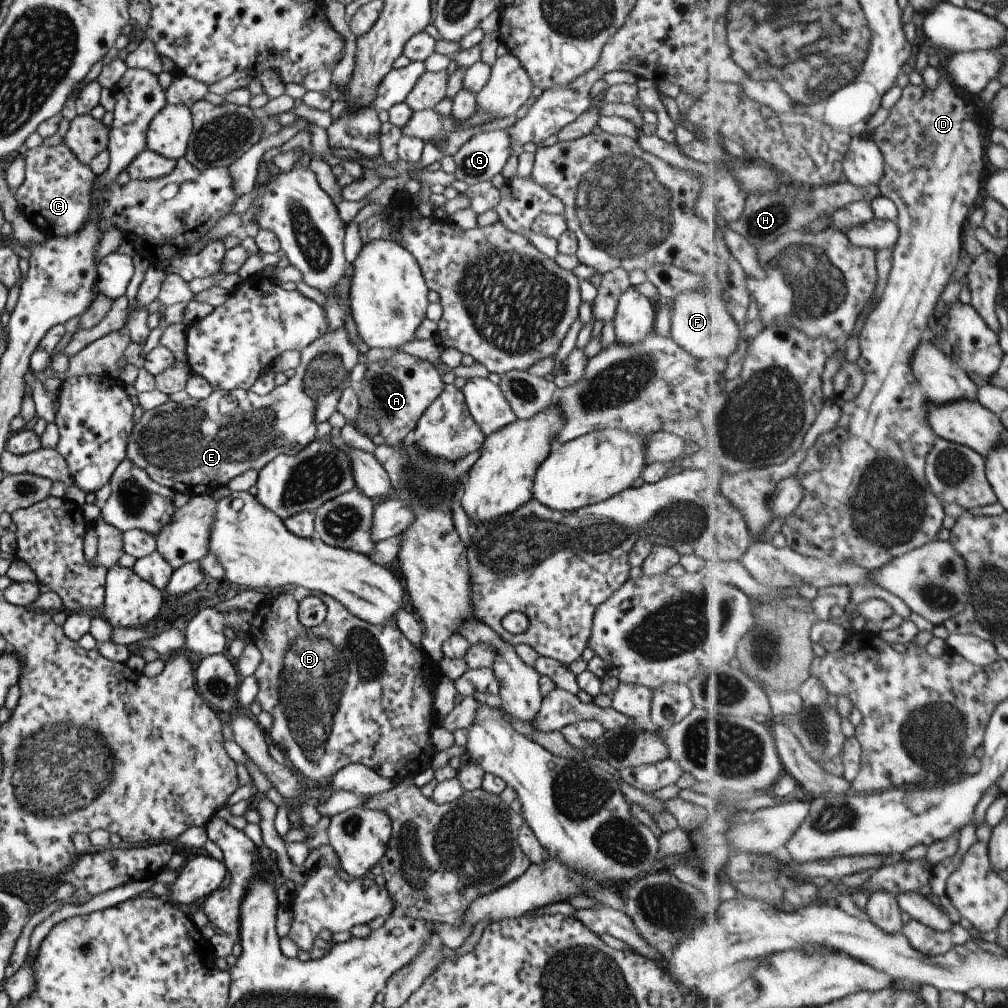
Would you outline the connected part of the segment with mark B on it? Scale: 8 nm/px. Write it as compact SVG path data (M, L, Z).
M304 587L285 591L253 613L249 632L262 654L262 662L253 675L259 684L255 700L272 716L269 742L286 752L297 772L308 783L316 781L317 786L321 778L334 776L348 764L363 764L395 784L430 768L435 753L430 736L436 722L437 660L429 660L422 648L416 648L400 631L396 619L386 626L368 624L323 593L318 598L326 604L324 622L315 627L304 626L298 620L298 606L301 600L317 593Z

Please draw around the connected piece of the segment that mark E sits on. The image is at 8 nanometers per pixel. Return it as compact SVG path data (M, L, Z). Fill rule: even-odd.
M345 326L338 328L338 330L334 330L334 332L327 332L320 338L317 338L314 342L312 342L312 344L309 344L306 348L304 348L304 350L301 351L301 354L302 356L300 364L298 364L296 368L296 374L289 378L284 385L275 386L275 388L266 395L258 395L250 389L236 389L235 391L230 392L217 389L216 391L213 390L212 394L210 394L208 398L204 398L204 400L196 400L192 397L179 403L170 400L154 407L153 409L144 411L140 418L140 422L134 425L134 428L130 433L126 459L132 460L138 468L144 469L148 476L150 476L150 478L155 480L158 484L171 488L176 493L180 492L181 494L186 494L186 496L193 497L203 494L212 495L214 490L225 487L228 482L230 482L233 478L236 478L239 474L242 474L243 472L246 472L246 470L250 469L259 471L280 454L296 456L296 454L299 454L299 452L302 451L302 448L306 448L306 446L308 446L308 444L316 438L316 434L318 434L318 432L316 432L316 430L318 430L318 424L320 424L323 420L327 421L328 418L337 411L336 406L338 406L338 401L340 400L340 396L342 396L342 392L344 392L348 386L353 385L350 381L350 372L352 371L352 368L359 363L358 360L360 356L360 352L356 344L350 340Z

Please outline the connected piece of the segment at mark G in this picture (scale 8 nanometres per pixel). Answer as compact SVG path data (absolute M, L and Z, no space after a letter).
M504 129L477 133L454 154L456 163L454 176L458 180L466 182L468 186L490 181L496 174L502 172L502 168L506 166L511 155L512 140L510 140L508 132L504 132Z

